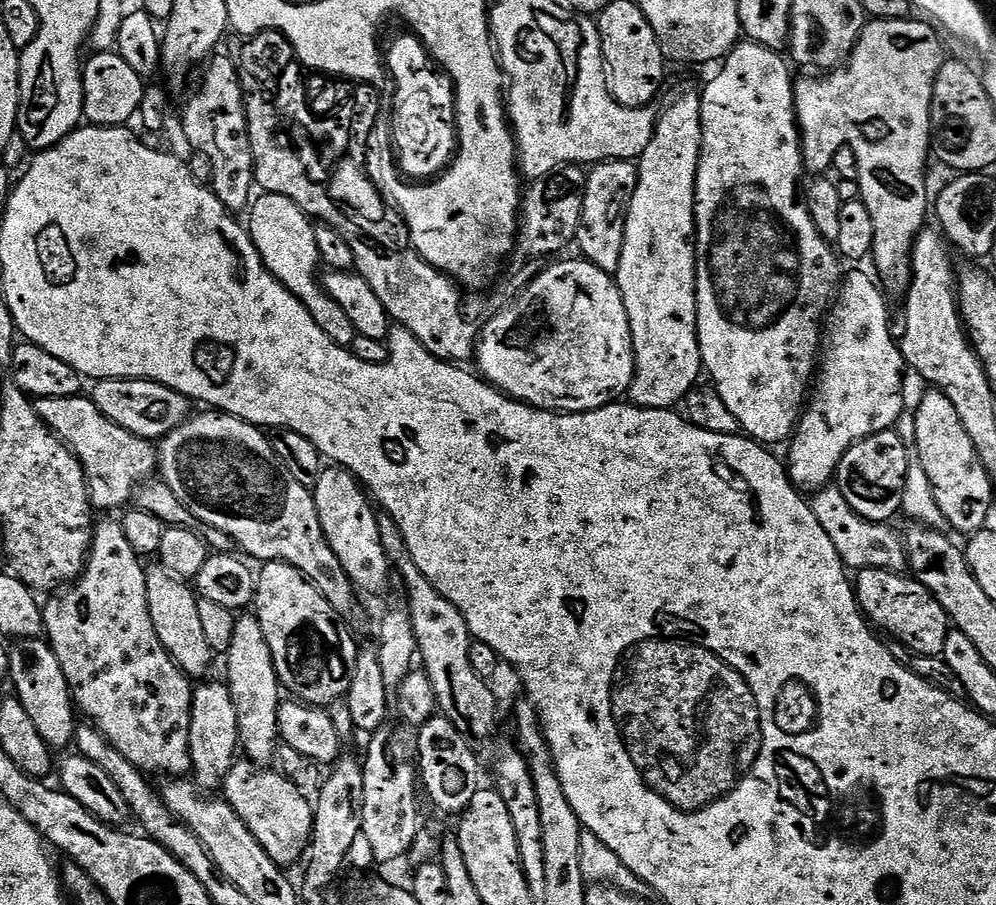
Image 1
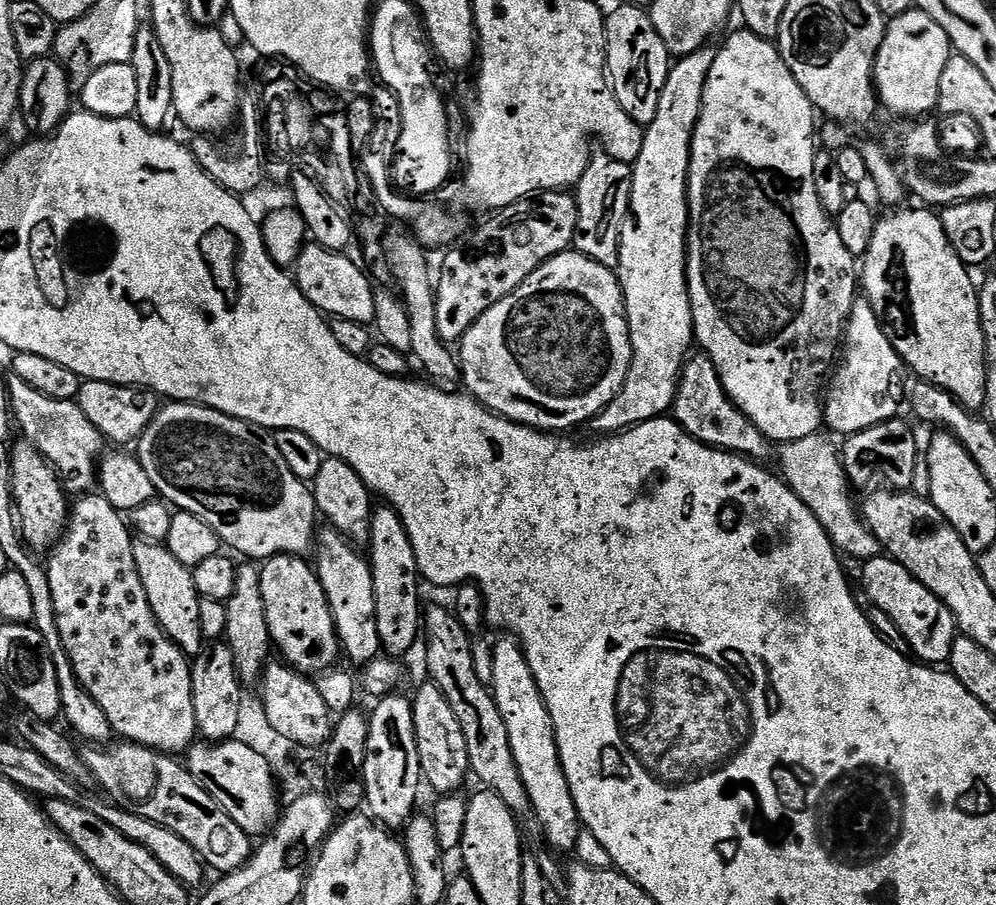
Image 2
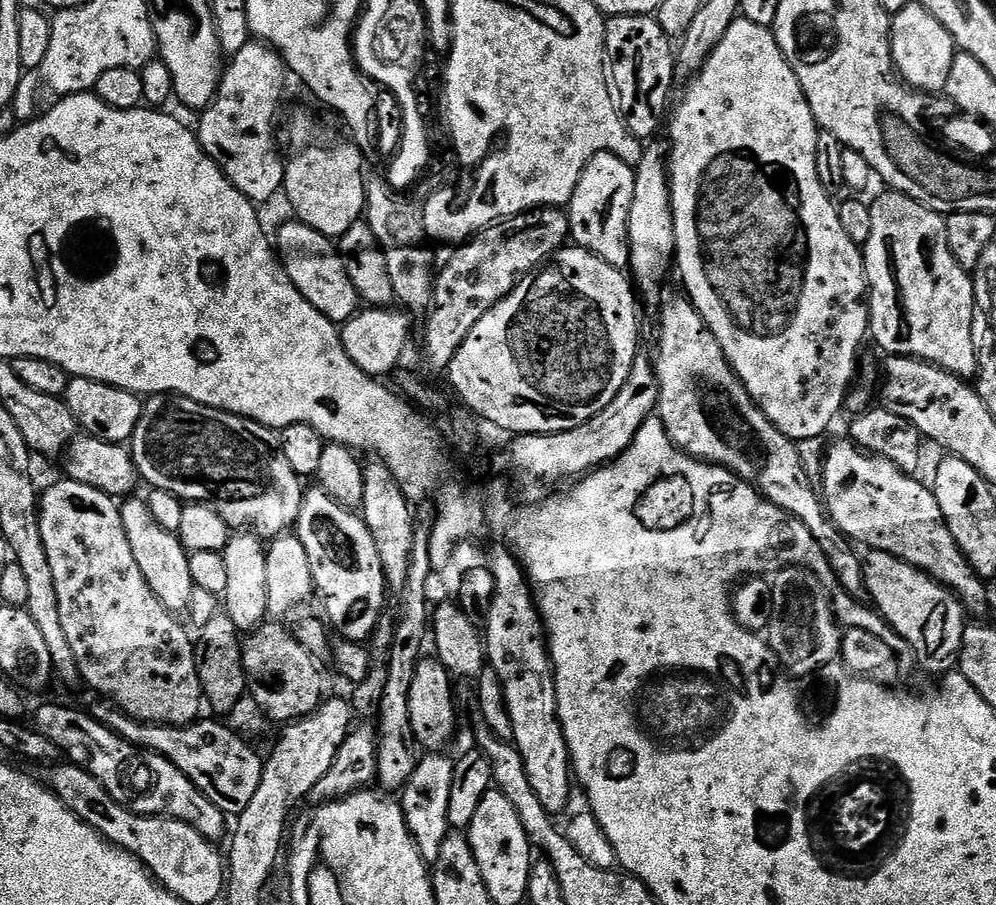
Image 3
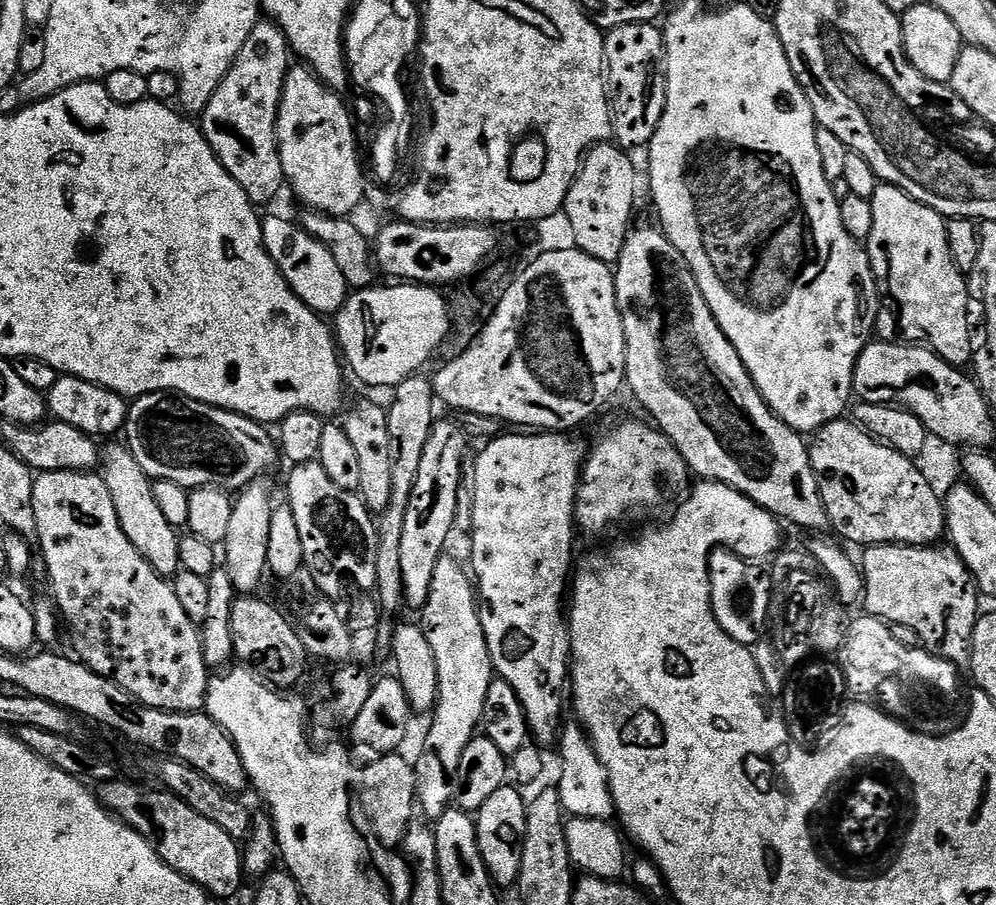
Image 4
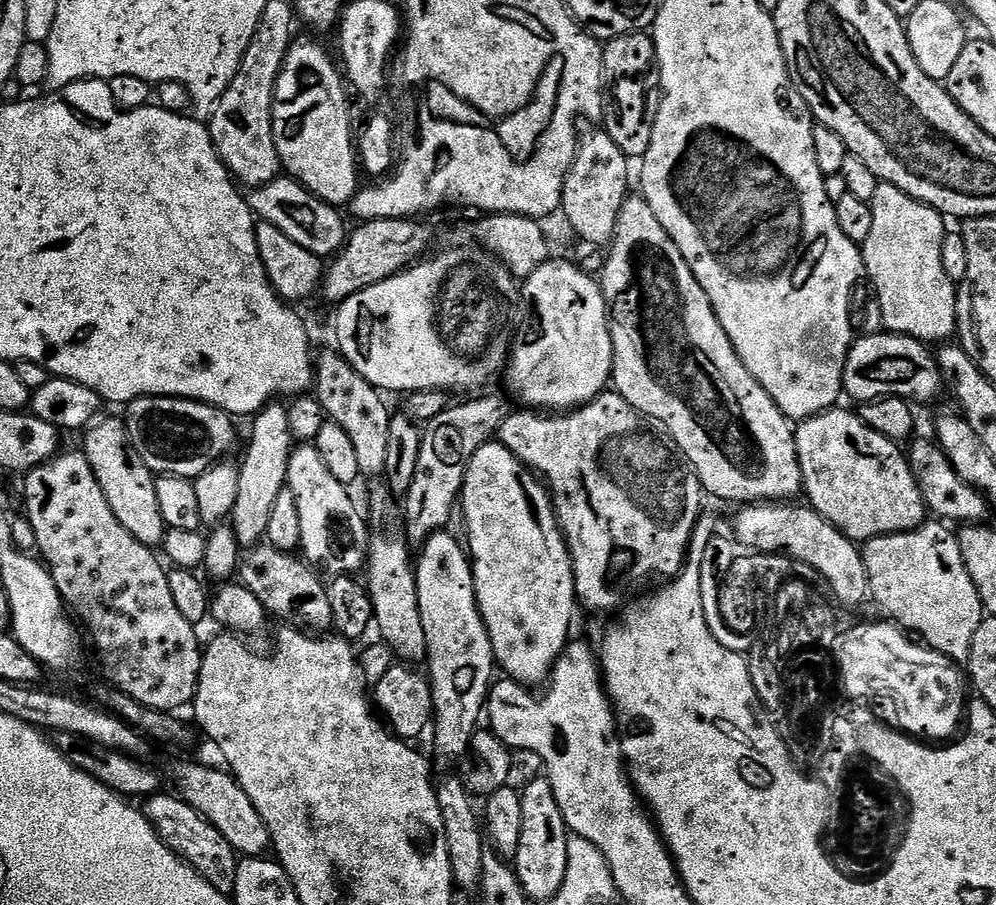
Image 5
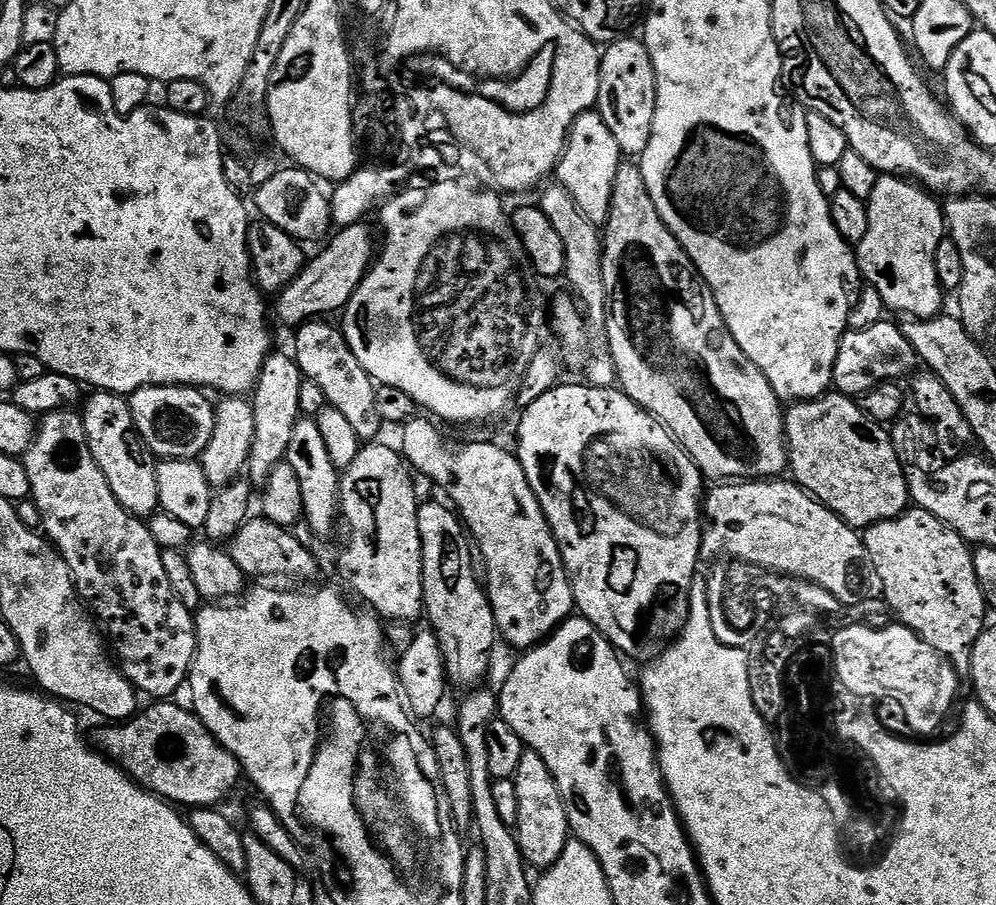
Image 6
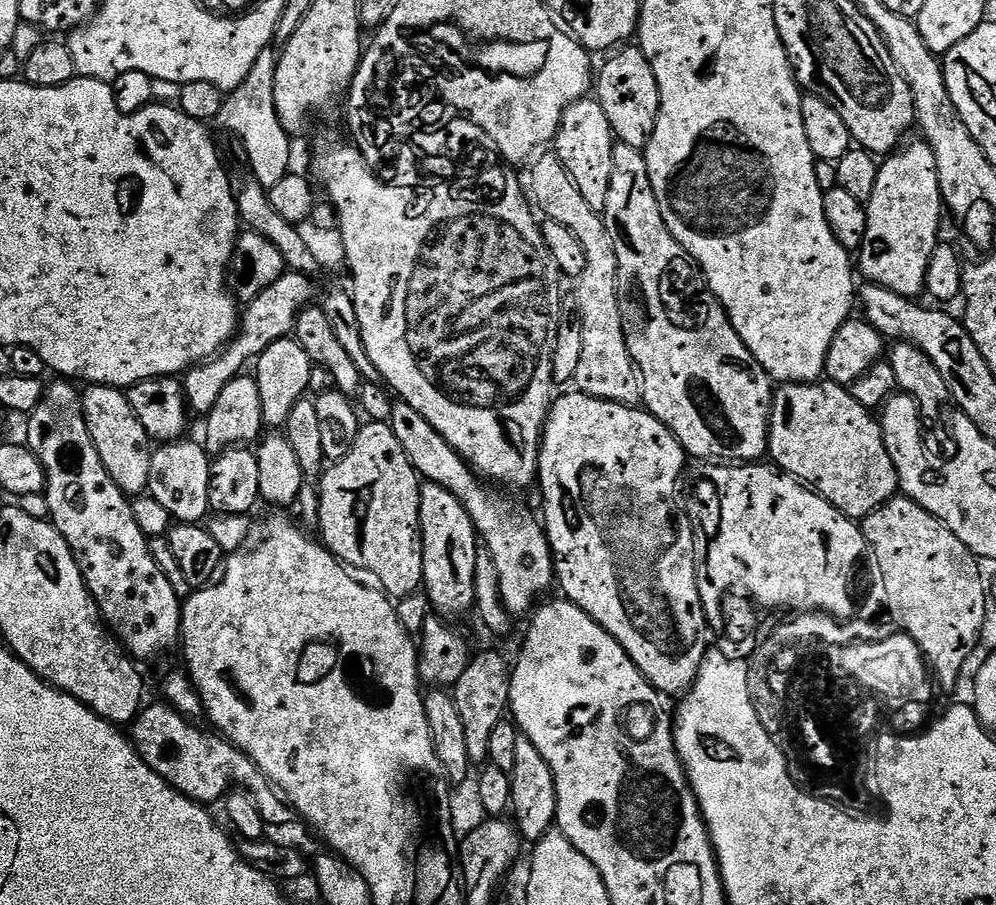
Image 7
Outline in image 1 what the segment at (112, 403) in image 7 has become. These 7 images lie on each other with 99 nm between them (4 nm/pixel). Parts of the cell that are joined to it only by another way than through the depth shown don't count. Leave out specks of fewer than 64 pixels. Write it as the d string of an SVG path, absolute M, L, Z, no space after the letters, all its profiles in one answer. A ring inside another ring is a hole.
M162 566L155 567L147 569L146 602L150 606L150 622L154 622L154 630L158 630L158 642L162 642L172 661L189 678L207 677L207 672L212 668L214 653L210 642L206 642L202 621L198 619L197 593L189 585L188 589L181 577L172 575Z

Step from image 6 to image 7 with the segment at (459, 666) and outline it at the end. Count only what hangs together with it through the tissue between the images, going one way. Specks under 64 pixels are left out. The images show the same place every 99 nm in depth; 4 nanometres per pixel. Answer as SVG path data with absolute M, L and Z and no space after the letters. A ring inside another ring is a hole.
M425 483L420 489L420 541L424 543L422 588L429 605L444 618L471 613L474 608L474 558L478 533L462 502L458 502L450 490L437 484Z

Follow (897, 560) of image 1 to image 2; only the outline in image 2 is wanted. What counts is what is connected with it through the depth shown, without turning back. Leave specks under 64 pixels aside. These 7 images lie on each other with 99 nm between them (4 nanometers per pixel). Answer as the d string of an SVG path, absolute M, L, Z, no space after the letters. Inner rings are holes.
M819 432L779 445L776 452L778 452L778 462L782 468L780 469L781 477L793 495L799 498L800 503L810 509L819 525L826 530L832 544L845 557L848 555L857 562L872 560L881 555L880 543L859 516L857 507L855 510L850 502L847 494L850 492L850 485L844 472L839 445L835 444L831 435L828 437L825 434L827 433Z

